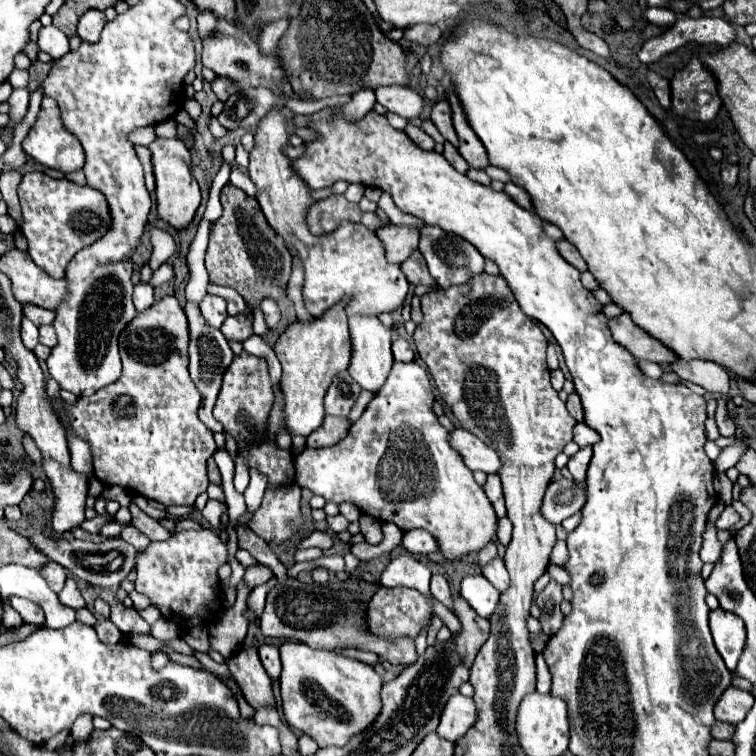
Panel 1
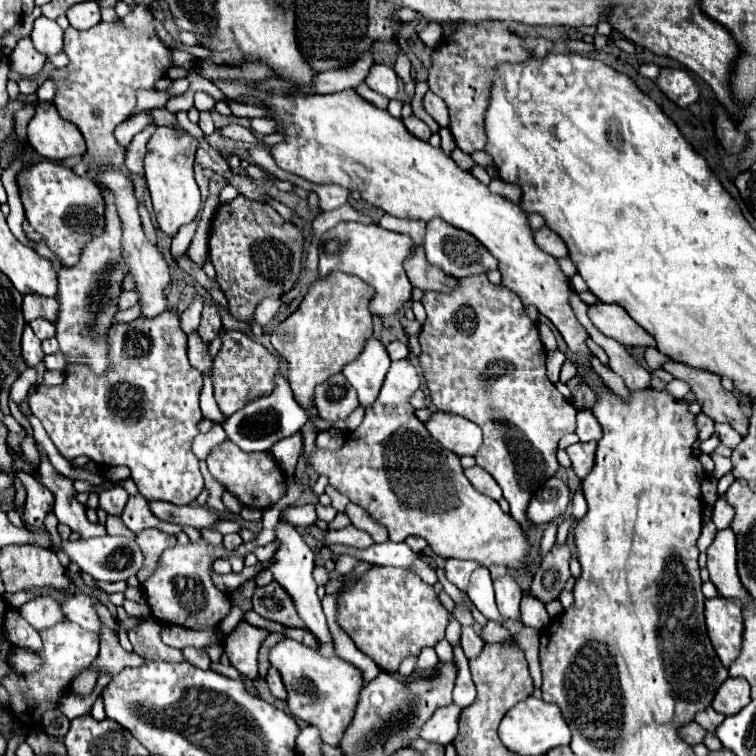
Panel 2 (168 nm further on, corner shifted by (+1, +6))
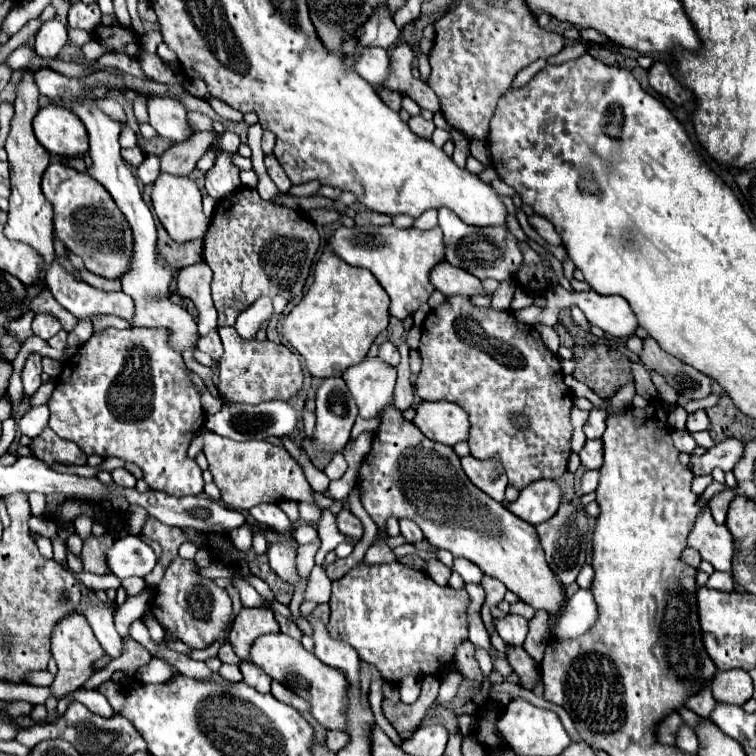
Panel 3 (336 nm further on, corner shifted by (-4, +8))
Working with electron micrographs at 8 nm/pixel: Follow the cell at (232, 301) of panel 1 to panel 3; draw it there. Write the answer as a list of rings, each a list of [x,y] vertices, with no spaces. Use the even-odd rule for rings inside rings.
[[[165,228],[157,230],[159,238],[157,238],[157,252],[177,270],[197,264],[203,260],[203,240],[193,240],[193,242],[175,242],[171,240],[171,236],[167,234]]]

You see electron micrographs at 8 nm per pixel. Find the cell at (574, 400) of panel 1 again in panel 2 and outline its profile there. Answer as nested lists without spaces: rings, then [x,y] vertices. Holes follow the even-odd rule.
[[[574,376],[572,380],[568,380],[568,388],[572,392],[572,402],[576,404],[578,410],[588,410],[594,406],[596,402],[596,394],[594,390],[586,384],[586,380],[582,376]]]

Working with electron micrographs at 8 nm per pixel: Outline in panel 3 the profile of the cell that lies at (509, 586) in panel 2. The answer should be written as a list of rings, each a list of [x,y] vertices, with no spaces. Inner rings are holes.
[[[509,612],[505,618],[499,618],[495,620],[495,628],[499,632],[499,636],[507,642],[507,644],[515,644],[515,646],[521,646],[525,636],[527,636],[527,620],[519,614],[513,614]]]

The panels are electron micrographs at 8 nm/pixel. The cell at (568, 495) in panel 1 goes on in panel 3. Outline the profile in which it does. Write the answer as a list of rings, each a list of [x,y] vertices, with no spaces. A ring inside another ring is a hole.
[[[537,480],[535,484],[529,484],[521,490],[519,498],[511,502],[507,508],[519,516],[521,520],[527,520],[529,524],[537,526],[545,520],[549,520],[561,506],[563,490],[553,480]]]

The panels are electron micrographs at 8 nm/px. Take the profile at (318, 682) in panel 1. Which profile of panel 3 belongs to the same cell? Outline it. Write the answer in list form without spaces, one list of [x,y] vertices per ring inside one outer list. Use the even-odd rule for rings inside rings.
[[[265,634],[259,640],[255,640],[251,648],[251,662],[263,668],[273,680],[281,682],[285,688],[301,696],[309,702],[311,716],[325,726],[327,730],[341,730],[347,732],[347,708],[349,708],[349,696],[347,696],[347,676],[345,672],[323,664],[317,660],[313,652],[307,652],[303,644],[287,634]]]

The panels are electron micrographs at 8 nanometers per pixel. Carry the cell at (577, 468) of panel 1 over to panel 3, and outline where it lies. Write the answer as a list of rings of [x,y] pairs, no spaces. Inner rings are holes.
[[[587,440],[583,450],[579,452],[581,462],[587,470],[597,470],[603,466],[603,442],[601,440]]]

